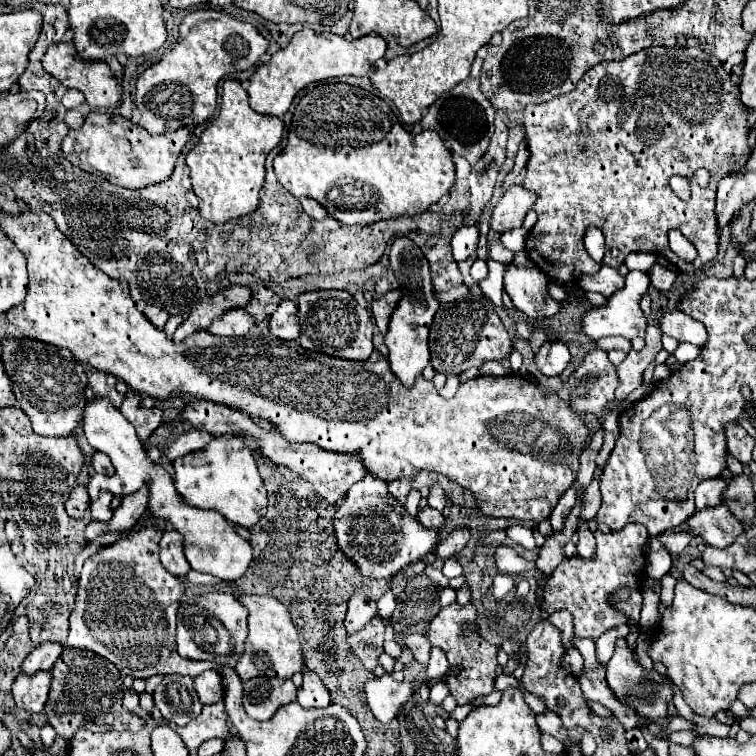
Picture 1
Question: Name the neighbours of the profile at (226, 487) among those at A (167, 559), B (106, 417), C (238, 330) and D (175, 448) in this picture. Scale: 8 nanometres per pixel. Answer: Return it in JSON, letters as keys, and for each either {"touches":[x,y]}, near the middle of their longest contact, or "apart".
{"A":"apart","B":{"touches":[200,507]},"C":"apart","D":{"touches":[196,450]}}

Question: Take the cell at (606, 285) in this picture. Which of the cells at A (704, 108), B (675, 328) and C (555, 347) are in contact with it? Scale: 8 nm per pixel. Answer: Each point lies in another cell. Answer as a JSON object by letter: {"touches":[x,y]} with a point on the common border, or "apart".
{"A":{"touches":[597,271]},"B":"apart","C":"apart"}

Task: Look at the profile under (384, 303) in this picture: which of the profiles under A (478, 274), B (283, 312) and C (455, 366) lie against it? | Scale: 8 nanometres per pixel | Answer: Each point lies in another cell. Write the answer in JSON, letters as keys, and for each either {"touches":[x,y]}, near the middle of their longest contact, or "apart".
{"A":"apart","B":"apart","C":"apart"}

